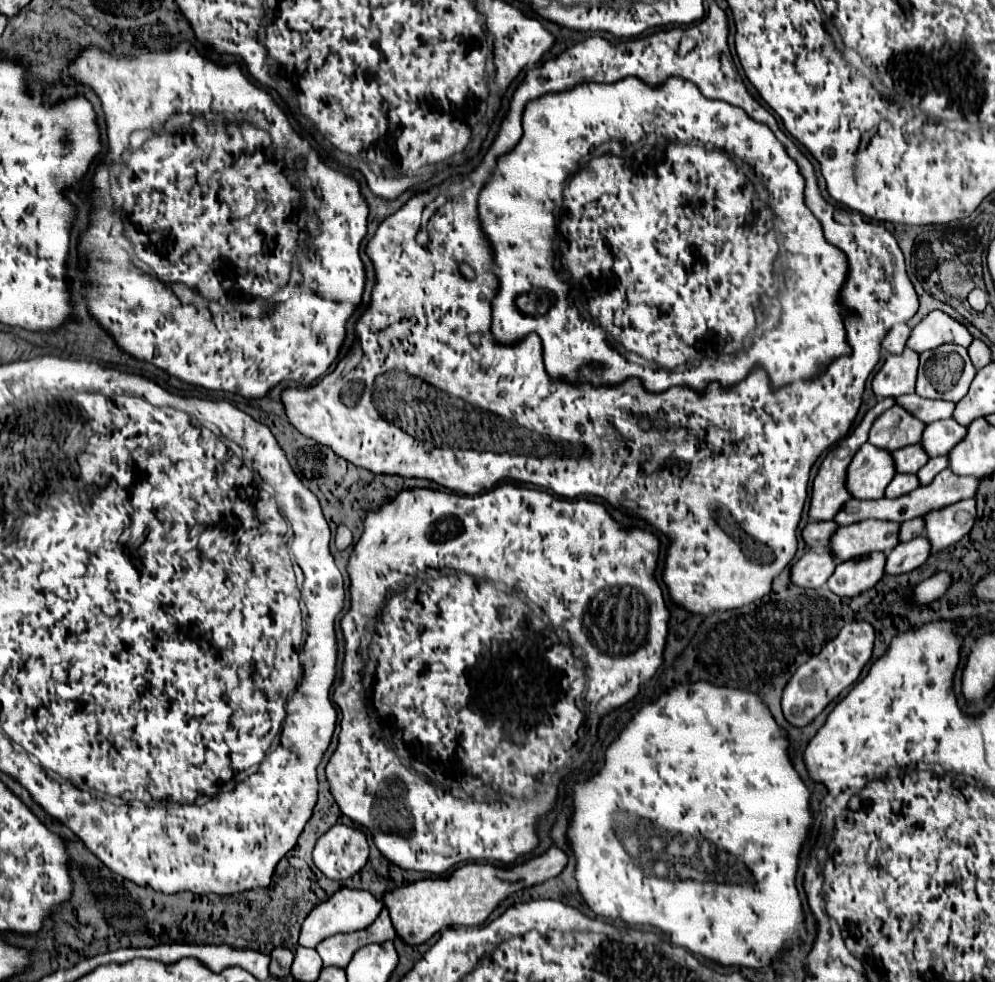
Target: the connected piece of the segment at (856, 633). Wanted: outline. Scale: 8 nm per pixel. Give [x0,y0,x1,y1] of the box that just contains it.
[783,623,875,727]

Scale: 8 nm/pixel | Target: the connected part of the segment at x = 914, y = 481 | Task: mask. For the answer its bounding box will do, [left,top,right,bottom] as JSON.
[885,473,919,497]

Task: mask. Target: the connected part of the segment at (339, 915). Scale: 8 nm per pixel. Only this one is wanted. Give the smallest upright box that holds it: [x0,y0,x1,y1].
[299,889,383,947]

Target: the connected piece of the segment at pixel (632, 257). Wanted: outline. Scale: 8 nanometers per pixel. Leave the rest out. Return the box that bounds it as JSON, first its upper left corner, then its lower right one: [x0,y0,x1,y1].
[479,77,849,393]

